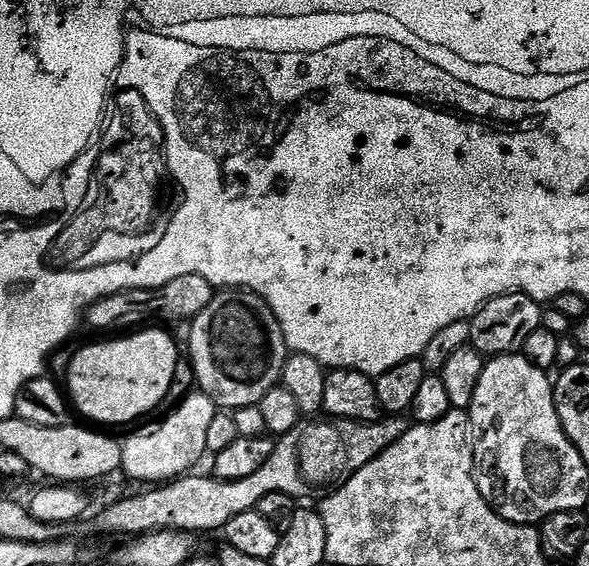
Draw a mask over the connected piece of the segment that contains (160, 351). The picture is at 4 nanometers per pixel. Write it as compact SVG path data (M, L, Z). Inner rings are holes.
M145 329L142 333L133 333L118 341L83 346L69 365L67 393L72 408L98 421L93 422L98 426L132 426L145 419L140 417L147 416L168 395L176 377L177 345L172 335L161 329Z

